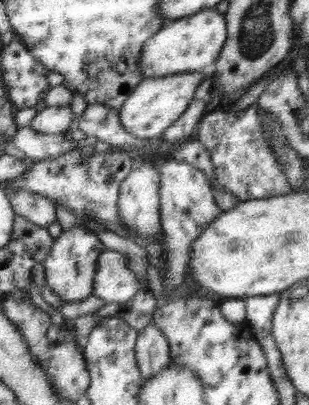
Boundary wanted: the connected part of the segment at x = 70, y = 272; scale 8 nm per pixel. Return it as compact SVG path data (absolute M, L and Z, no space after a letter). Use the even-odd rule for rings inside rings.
M76 225L68 230L63 230L54 240L48 257L43 261L48 287L65 302L79 302L86 299L92 294L96 261L104 248L99 237L94 232L86 230L84 226Z

